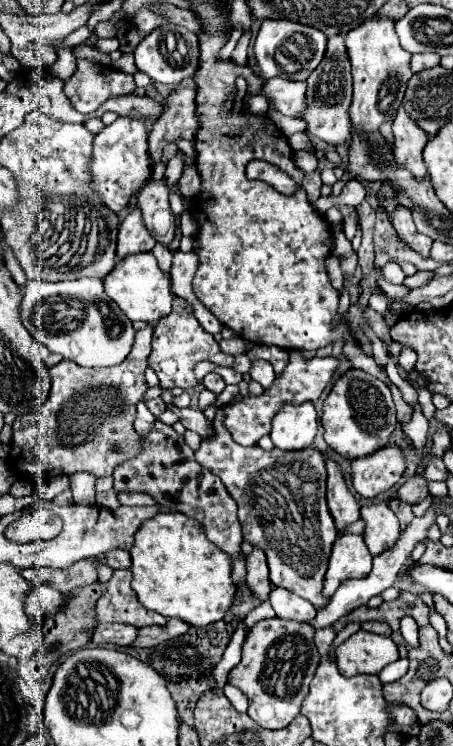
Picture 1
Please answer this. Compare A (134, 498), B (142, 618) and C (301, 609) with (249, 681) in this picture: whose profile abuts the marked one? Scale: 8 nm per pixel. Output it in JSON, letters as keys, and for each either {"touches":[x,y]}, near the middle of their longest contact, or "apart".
{"A":"apart","B":"apart","C":{"touches":[292,620]}}

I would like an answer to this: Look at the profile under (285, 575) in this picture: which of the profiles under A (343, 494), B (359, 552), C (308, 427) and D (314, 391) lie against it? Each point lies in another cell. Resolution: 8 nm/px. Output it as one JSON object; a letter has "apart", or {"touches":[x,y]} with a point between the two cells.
{"A":{"touches":[326,500]},"B":{"touches":[327,568]},"C":{"touches":[291,450]},"D":{"touches":[231,434]}}

